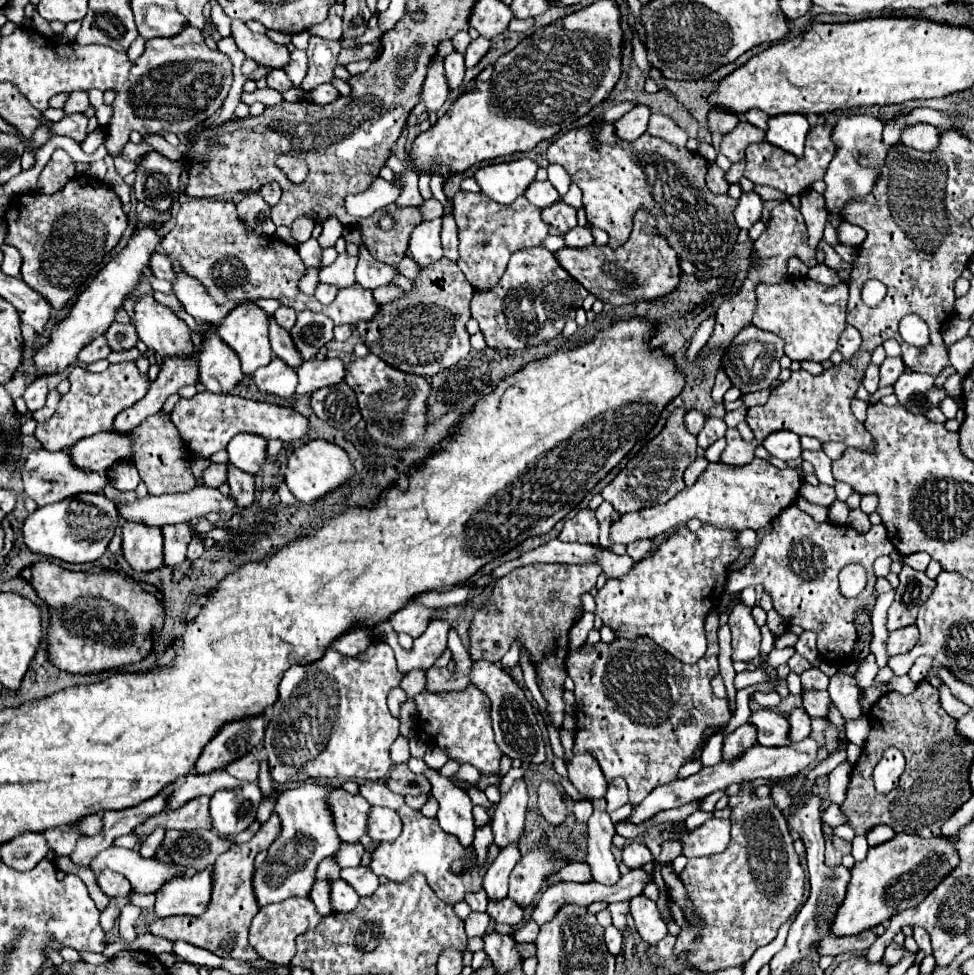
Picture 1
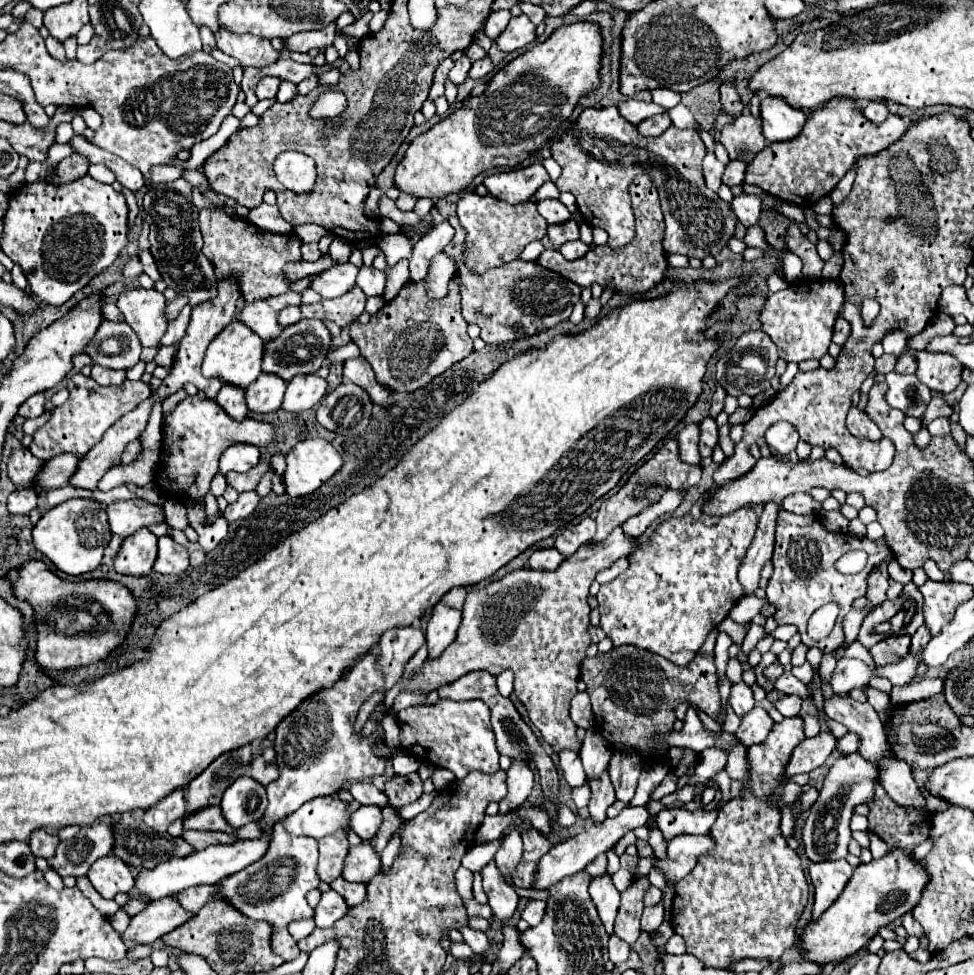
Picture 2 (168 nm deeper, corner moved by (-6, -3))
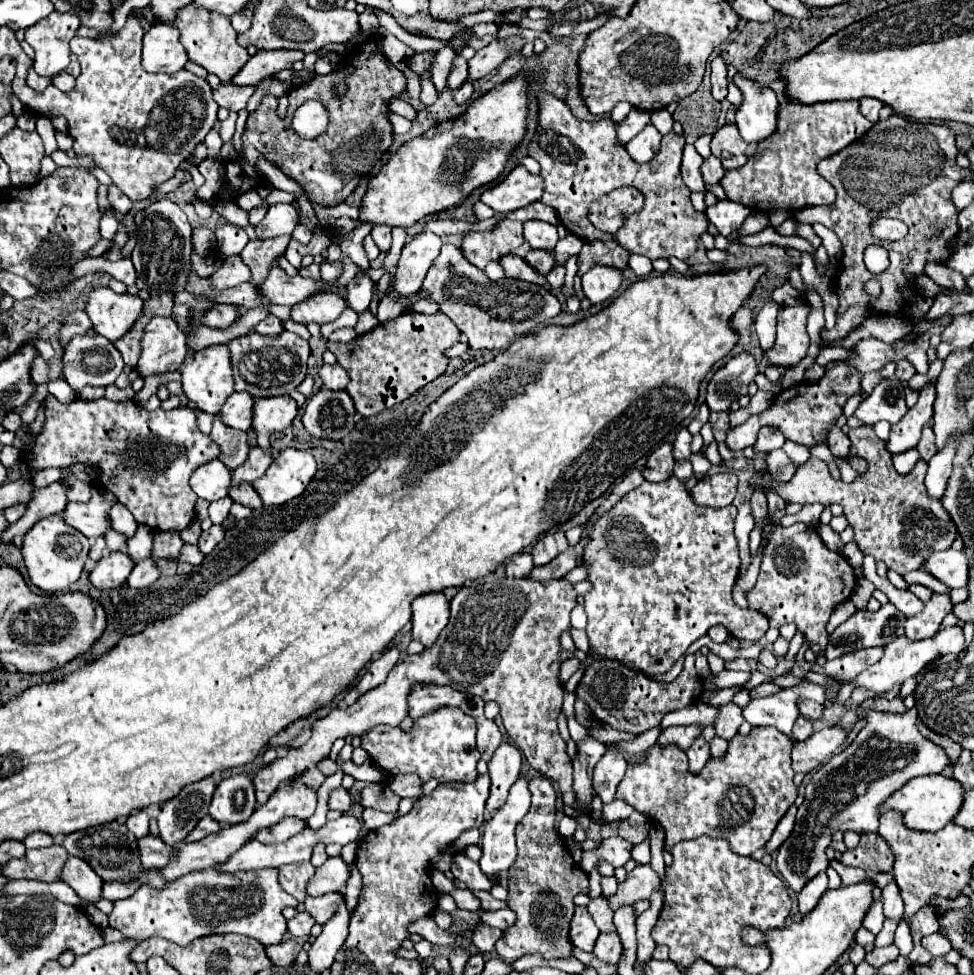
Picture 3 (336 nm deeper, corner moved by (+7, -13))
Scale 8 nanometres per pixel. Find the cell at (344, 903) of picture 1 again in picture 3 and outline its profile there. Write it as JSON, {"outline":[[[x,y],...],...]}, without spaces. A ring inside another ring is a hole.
{"outline":[[[299,912],[295,918],[287,920],[287,932],[295,938],[303,938],[303,936],[309,936],[309,930],[313,924],[315,924],[315,920],[309,918],[307,912]]]}

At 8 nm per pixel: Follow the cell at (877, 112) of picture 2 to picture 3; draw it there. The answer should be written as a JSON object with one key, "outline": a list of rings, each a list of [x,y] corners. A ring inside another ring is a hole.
{"outline":[[[863,98],[863,100],[861,100],[861,114],[863,114],[867,120],[877,122],[881,106],[883,106],[883,102],[877,102],[877,100],[873,100],[873,98]]]}

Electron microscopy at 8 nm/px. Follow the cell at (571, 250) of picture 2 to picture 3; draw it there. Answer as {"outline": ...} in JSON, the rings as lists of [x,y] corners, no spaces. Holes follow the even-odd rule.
{"outline":[[[555,266],[549,274],[547,274],[547,282],[549,282],[549,288],[551,292],[559,290],[563,286],[563,278],[565,278],[565,266]]]}

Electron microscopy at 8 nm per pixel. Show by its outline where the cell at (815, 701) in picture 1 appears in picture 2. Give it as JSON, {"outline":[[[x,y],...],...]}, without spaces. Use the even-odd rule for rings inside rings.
{"outline":[[[790,672],[782,674],[782,676],[776,680],[774,688],[776,688],[776,690],[782,690],[784,694],[796,694],[796,696],[802,696],[804,700],[810,698],[810,694],[808,694],[808,686],[802,684],[802,682],[800,682],[796,676],[792,676]]]}

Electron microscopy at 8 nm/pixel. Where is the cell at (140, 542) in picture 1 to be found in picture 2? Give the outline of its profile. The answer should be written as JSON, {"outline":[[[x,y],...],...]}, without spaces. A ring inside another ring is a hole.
{"outline":[[[142,528],[122,542],[122,548],[114,560],[114,568],[120,574],[148,576],[154,568],[156,554],[158,538],[148,528]]]}

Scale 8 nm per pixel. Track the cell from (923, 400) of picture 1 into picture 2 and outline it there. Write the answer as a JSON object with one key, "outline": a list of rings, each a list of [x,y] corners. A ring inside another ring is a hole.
{"outline":[[[890,372],[886,374],[886,400],[890,406],[902,410],[906,416],[922,418],[928,402],[930,402],[930,388],[922,384],[916,376],[904,376]]]}

